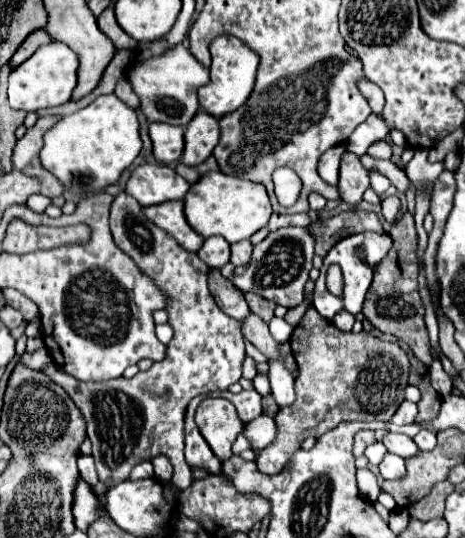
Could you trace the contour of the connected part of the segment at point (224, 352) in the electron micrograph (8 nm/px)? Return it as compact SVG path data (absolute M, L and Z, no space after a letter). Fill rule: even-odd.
M125 191L113 199L109 223L117 247L169 295L167 313L175 335L167 345L167 357L153 363L145 373L137 373L133 379L119 377L99 383L77 381L57 363L49 363L41 371L59 383L75 405L79 405L87 421L87 435L93 443L93 459L101 481L113 487L125 481L137 463L165 453L175 469L171 479L173 485L187 489L193 477L184 456L185 409L193 397L229 389L229 385L239 381L245 357L241 323L227 317L217 307L207 285L209 267L197 257L197 253L181 249L169 233L153 225L145 217L143 207Z

